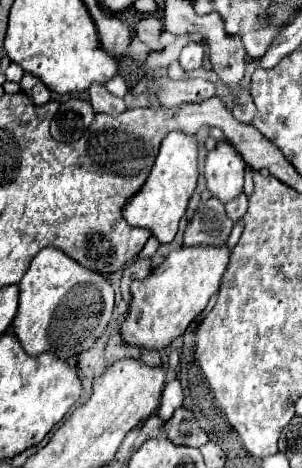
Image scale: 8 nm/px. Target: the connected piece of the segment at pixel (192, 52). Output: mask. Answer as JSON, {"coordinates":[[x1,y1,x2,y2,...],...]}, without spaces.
{"coordinates":[[188,43,180,53,182,69,200,69,204,61,204,45,202,43]]}

